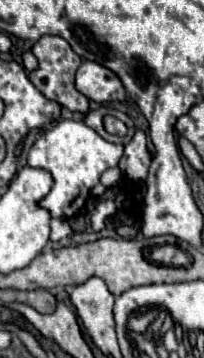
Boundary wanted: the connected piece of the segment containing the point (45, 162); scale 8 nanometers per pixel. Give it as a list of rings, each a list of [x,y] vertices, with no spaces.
[[[58,120],[42,132],[28,152],[28,166],[50,172],[54,180],[52,190],[38,202],[38,206],[46,208],[52,218],[64,218],[64,208],[84,208],[92,188],[100,182],[102,172],[118,166],[122,152],[122,144],[106,142],[82,120]]]

